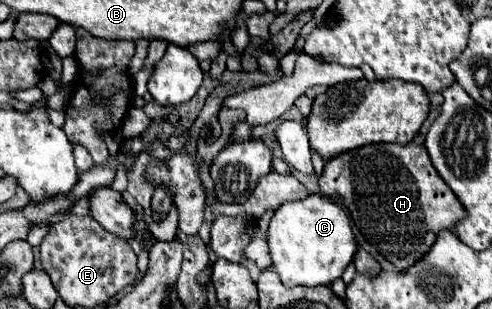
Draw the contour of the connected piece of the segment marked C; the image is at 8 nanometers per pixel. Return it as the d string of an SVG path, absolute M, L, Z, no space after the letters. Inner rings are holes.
M309 195L303 201L285 203L269 223L269 251L273 269L281 275L285 287L331 285L353 261L357 241L347 213L323 195Z

